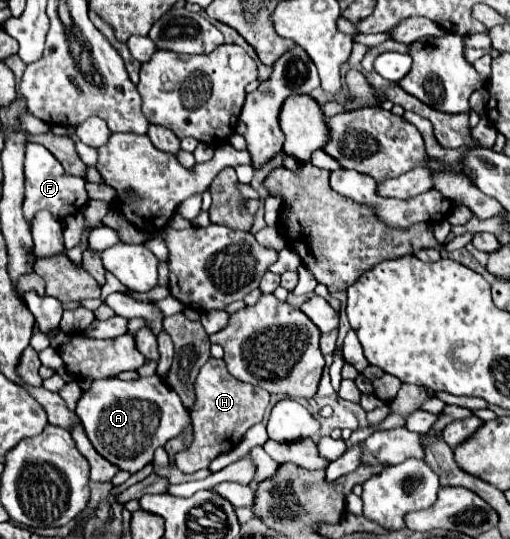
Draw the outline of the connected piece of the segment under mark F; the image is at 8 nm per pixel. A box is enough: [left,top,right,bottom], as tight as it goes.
[24,143,88,223]

